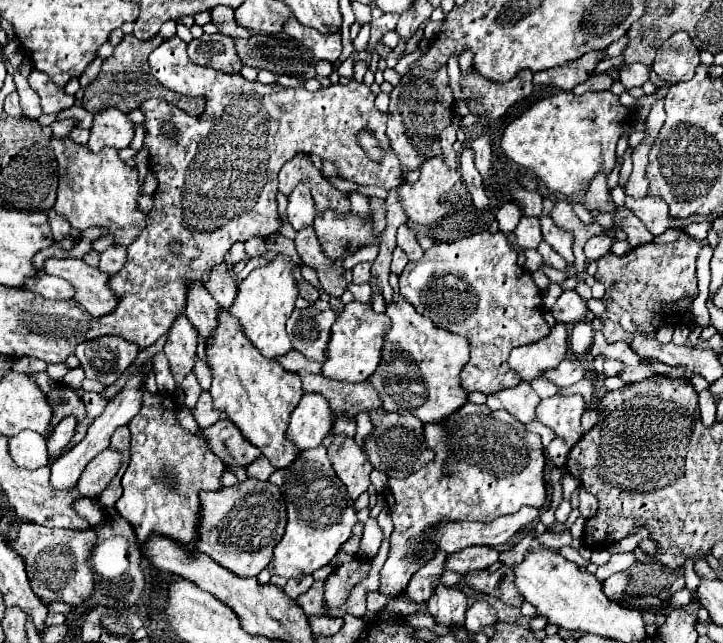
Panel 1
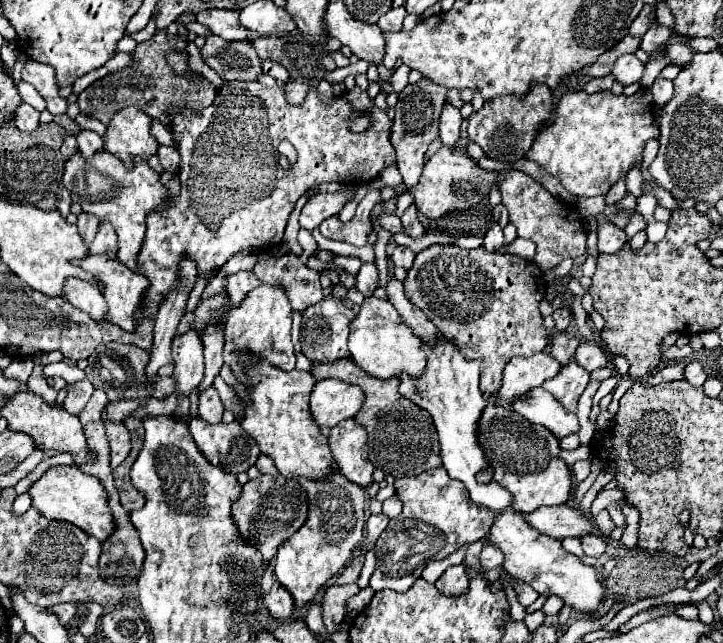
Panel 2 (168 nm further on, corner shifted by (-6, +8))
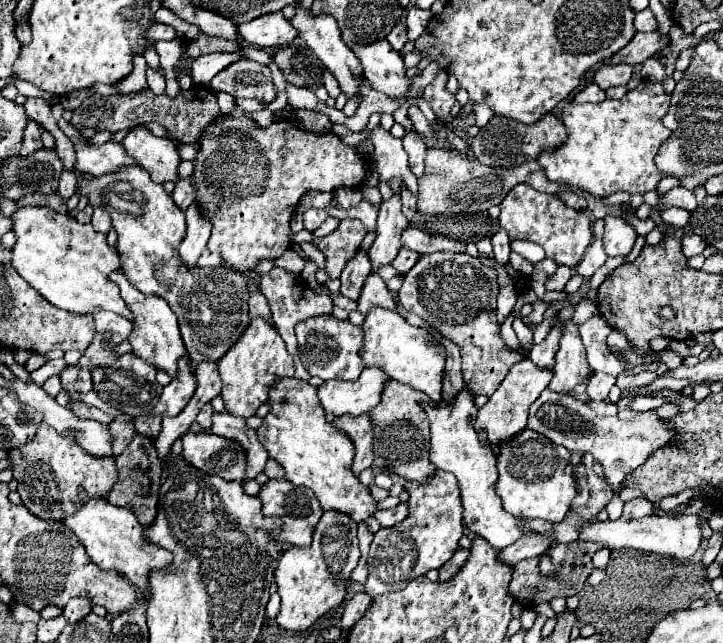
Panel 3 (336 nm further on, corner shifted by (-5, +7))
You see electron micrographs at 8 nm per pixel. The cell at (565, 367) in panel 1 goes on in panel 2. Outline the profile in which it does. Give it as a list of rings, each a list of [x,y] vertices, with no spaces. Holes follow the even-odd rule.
[[[583,340],[575,352],[575,358],[589,372],[609,366],[609,356],[607,356],[603,344],[597,340]]]

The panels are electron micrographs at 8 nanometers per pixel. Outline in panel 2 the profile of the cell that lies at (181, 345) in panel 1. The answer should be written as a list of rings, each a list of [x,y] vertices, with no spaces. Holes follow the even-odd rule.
[[[193,332],[177,336],[173,340],[173,362],[175,362],[175,394],[189,396],[203,380],[203,344]]]

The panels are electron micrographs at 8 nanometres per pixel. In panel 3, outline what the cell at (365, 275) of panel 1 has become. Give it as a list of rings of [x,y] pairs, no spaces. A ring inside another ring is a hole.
[[[370,273],[366,277],[366,283],[364,283],[360,299],[358,299],[358,311],[364,315],[364,313],[368,313],[368,309],[372,305],[380,305],[380,307],[392,309],[392,311],[398,309],[398,305],[394,303],[392,293],[388,291],[386,283],[380,279],[378,273]]]

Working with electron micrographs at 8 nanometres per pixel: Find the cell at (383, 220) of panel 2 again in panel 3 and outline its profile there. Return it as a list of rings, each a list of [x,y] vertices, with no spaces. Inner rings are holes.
[[[406,227],[402,231],[402,245],[416,253],[434,253],[434,251],[458,251],[464,253],[464,243],[452,241],[440,235],[424,233],[416,227]]]

